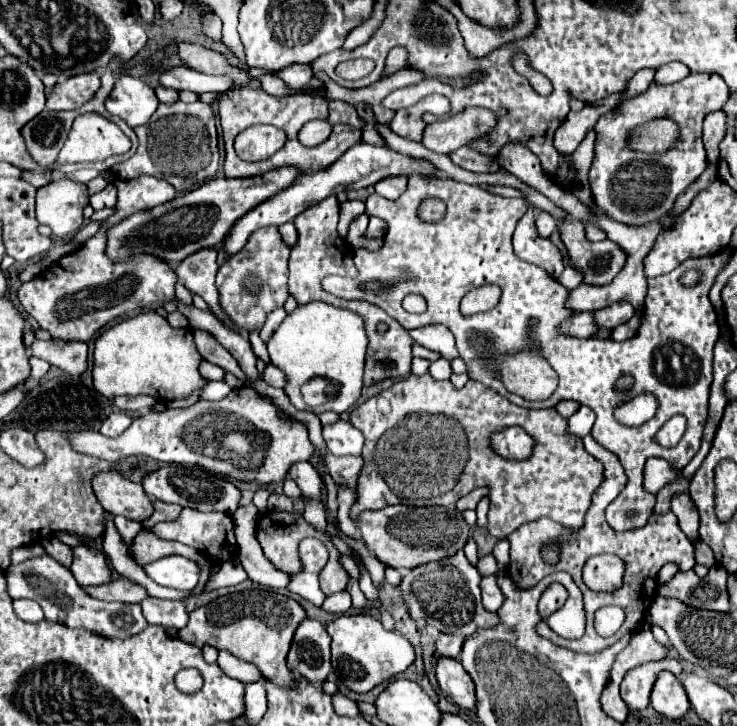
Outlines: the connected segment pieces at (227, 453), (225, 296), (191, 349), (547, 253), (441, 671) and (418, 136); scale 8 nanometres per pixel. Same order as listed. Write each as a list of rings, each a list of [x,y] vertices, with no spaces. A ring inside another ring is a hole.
[[[251,388],[231,390],[217,402],[201,400],[189,408],[167,408],[159,414],[149,412],[135,418],[131,428],[117,438],[107,438],[99,432],[71,432],[69,440],[77,452],[103,460],[139,454],[167,464],[201,466],[205,470],[243,482],[257,482],[261,486],[283,482],[287,468],[295,462],[309,460],[315,450],[307,436],[307,428],[301,422],[281,418],[277,408]]]
[[[267,226],[267,228],[257,228],[245,248],[237,252],[231,260],[227,260],[219,272],[217,272],[217,288],[221,296],[221,306],[229,314],[235,324],[243,330],[243,334],[249,334],[253,328],[261,328],[263,320],[267,318],[267,312],[273,308],[281,308],[283,302],[287,300],[287,260],[289,260],[291,248],[283,244],[281,234],[277,226]],[[255,278],[259,280],[259,290],[251,292],[245,288],[245,280]]]
[[[155,310],[141,312],[107,328],[93,350],[93,384],[103,396],[135,396],[149,394],[157,400],[187,398],[191,390],[203,388],[207,382],[199,374],[199,356],[189,328],[171,328],[169,322]]]
[[[533,206],[527,208],[525,216],[519,220],[519,224],[515,228],[513,248],[521,260],[531,262],[531,264],[547,270],[547,274],[553,278],[559,278],[563,268],[565,268],[563,256],[557,250],[557,246],[551,240],[543,240],[537,236],[535,208]]]
[[[441,656],[437,660],[435,676],[439,682],[439,688],[453,698],[455,704],[467,710],[475,710],[475,684],[471,676],[465,672],[465,668],[455,658]]]
[[[415,106],[397,110],[395,116],[391,118],[391,122],[389,122],[387,126],[389,126],[391,132],[395,132],[395,134],[401,136],[401,138],[421,142],[421,140],[423,140],[423,128],[427,126],[427,124],[423,122],[421,114],[423,114],[423,112],[417,110]]]

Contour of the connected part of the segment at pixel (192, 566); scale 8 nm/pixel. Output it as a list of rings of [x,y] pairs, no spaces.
[[[165,556],[143,566],[145,574],[159,586],[193,590],[199,580],[199,566],[183,556]]]

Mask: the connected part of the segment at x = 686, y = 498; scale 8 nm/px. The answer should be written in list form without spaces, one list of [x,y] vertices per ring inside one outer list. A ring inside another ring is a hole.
[[[688,493],[675,494],[671,499],[671,511],[677,516],[680,528],[693,544],[699,538],[699,513]]]

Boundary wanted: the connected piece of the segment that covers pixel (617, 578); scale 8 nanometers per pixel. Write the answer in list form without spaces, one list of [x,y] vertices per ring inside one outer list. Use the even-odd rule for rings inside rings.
[[[613,554],[589,558],[583,566],[583,582],[595,592],[615,592],[623,586],[625,562]]]

